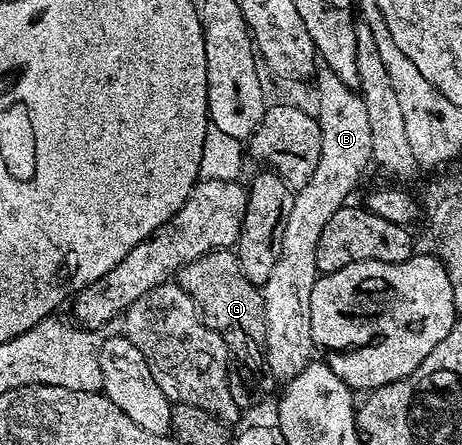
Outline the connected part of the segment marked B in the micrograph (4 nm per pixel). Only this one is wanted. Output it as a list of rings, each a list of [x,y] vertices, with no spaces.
[[[327,67],[317,68],[315,81],[314,113],[320,122],[322,155],[318,167],[314,167],[314,175],[310,175],[310,183],[295,190],[294,208],[290,210],[290,219],[286,219],[286,231],[282,231],[278,263],[274,263],[274,272],[262,287],[266,311],[266,369],[280,383],[287,383],[291,377],[301,373],[314,353],[310,331],[310,291],[314,291],[318,276],[316,252],[322,229],[339,209],[345,208],[347,201],[344,200],[355,191],[364,168],[373,164],[370,119],[366,116],[364,98],[353,86],[342,83],[342,79]]]

